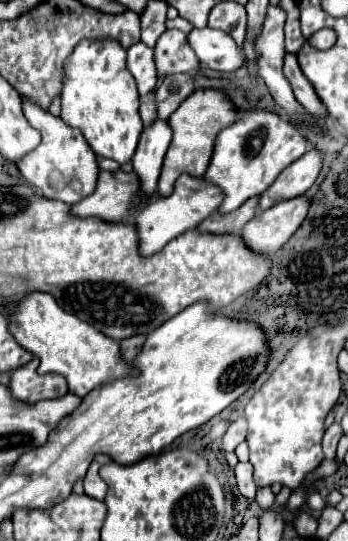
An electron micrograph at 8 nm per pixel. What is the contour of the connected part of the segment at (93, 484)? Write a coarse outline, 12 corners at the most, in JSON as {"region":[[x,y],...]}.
{"region":[[96,455],[84,479],[84,493],[104,501],[106,483],[98,475],[110,463],[106,455]]}

